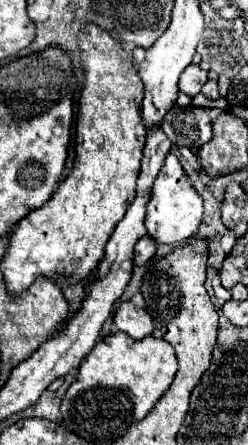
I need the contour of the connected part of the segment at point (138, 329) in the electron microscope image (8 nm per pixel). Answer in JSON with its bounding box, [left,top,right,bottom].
[113,302,153,340]

